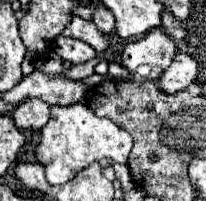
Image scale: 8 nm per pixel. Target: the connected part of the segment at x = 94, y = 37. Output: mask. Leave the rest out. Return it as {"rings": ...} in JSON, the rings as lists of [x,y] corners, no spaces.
{"rings":[[[73,16],[71,24],[65,26],[65,30],[61,32],[61,36],[69,36],[69,38],[83,40],[83,42],[91,44],[97,52],[103,52],[109,46],[109,42],[111,42],[111,36],[101,34],[91,20],[83,20],[79,16]]]}

